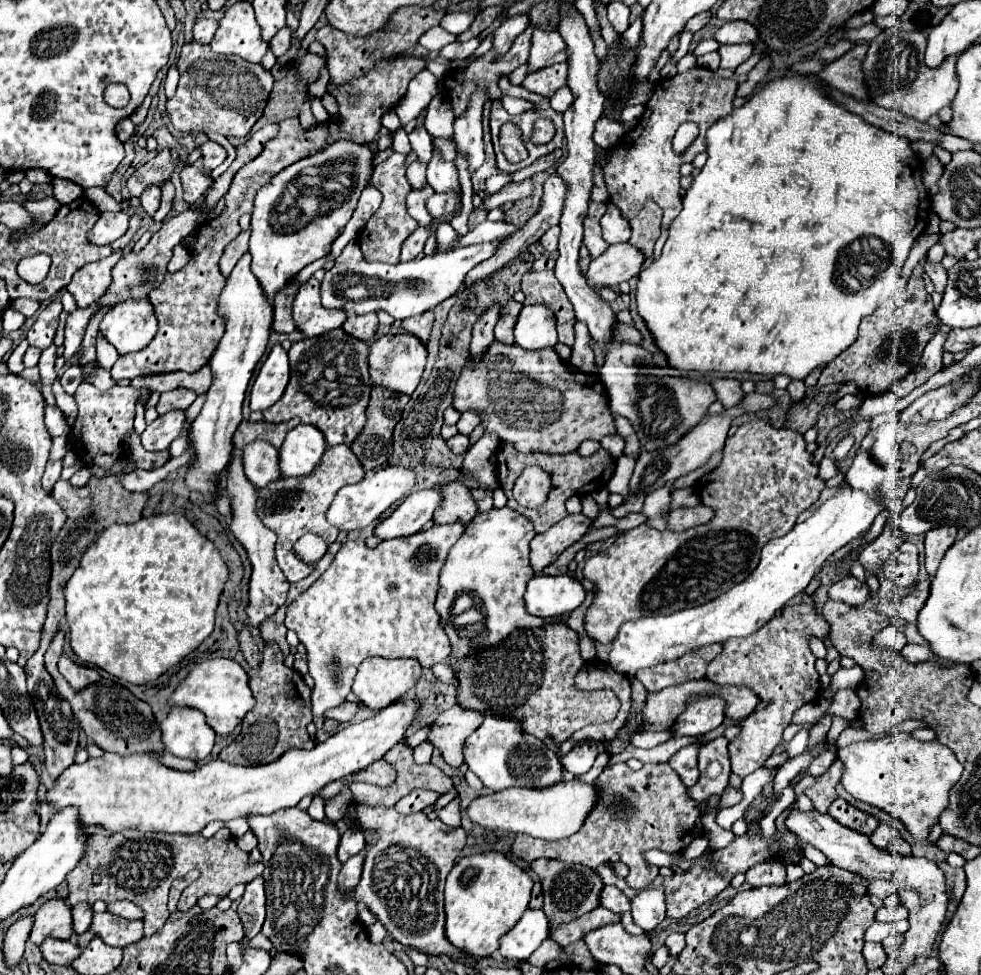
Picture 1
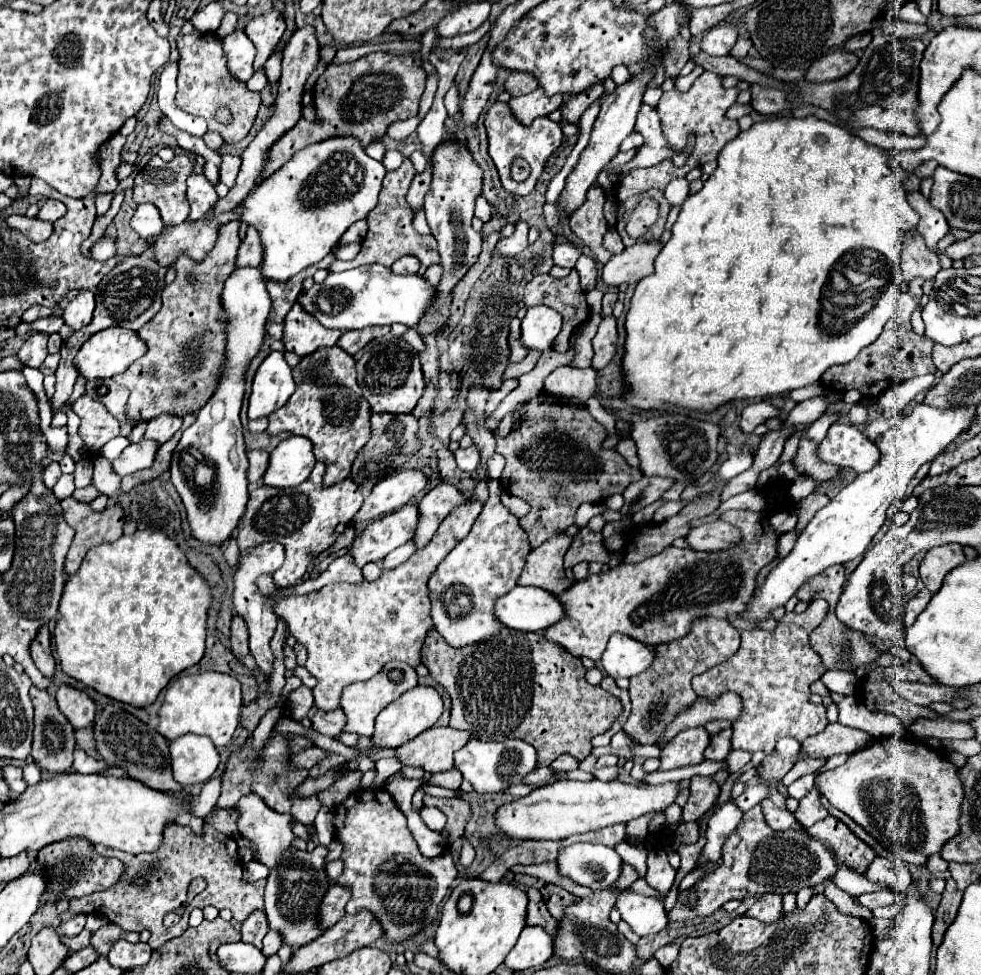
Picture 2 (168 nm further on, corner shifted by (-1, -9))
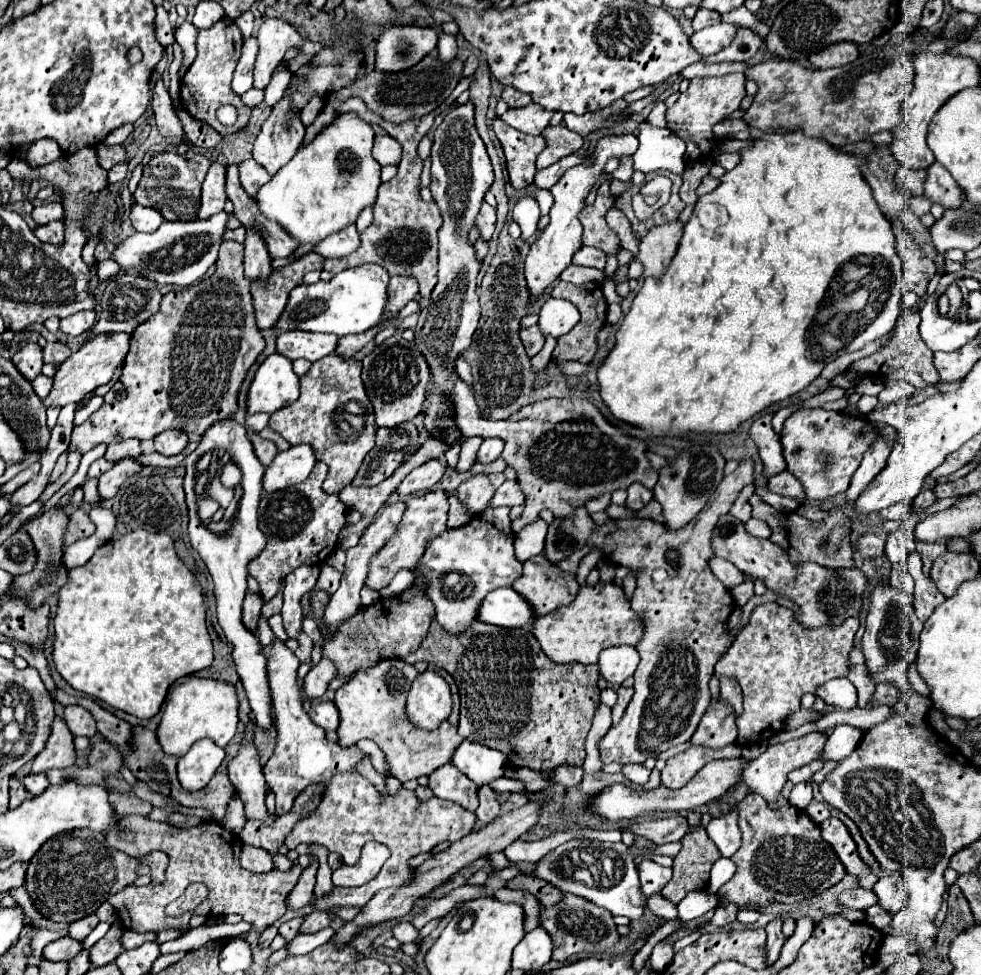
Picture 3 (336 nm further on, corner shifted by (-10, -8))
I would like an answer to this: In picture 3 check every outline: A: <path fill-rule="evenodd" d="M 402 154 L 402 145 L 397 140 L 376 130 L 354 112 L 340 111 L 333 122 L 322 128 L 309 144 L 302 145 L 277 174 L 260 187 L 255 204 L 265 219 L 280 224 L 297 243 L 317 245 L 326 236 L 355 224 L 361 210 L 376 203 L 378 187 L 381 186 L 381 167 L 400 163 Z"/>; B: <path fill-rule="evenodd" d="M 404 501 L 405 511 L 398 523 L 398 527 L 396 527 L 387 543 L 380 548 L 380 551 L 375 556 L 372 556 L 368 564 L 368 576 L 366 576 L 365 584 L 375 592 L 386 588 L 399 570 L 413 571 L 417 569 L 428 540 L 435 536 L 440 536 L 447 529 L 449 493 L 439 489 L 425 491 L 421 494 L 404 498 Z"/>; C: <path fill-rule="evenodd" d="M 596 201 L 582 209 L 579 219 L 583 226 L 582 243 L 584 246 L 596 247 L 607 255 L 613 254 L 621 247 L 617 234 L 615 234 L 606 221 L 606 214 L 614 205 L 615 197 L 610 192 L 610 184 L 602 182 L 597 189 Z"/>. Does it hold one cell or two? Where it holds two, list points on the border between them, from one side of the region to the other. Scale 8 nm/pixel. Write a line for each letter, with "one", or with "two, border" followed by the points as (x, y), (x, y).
A: two, border (376, 130), (370, 153), (381, 166)
B: one
C: one

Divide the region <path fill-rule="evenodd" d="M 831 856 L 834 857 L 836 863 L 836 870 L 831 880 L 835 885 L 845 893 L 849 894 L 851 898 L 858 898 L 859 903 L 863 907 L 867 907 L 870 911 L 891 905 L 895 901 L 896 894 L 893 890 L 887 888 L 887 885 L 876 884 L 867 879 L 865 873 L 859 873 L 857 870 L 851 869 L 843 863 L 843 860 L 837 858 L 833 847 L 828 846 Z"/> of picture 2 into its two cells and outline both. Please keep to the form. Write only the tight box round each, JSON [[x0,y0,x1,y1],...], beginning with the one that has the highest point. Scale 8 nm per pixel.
[[828,846,887,898],[858,888,896,911]]

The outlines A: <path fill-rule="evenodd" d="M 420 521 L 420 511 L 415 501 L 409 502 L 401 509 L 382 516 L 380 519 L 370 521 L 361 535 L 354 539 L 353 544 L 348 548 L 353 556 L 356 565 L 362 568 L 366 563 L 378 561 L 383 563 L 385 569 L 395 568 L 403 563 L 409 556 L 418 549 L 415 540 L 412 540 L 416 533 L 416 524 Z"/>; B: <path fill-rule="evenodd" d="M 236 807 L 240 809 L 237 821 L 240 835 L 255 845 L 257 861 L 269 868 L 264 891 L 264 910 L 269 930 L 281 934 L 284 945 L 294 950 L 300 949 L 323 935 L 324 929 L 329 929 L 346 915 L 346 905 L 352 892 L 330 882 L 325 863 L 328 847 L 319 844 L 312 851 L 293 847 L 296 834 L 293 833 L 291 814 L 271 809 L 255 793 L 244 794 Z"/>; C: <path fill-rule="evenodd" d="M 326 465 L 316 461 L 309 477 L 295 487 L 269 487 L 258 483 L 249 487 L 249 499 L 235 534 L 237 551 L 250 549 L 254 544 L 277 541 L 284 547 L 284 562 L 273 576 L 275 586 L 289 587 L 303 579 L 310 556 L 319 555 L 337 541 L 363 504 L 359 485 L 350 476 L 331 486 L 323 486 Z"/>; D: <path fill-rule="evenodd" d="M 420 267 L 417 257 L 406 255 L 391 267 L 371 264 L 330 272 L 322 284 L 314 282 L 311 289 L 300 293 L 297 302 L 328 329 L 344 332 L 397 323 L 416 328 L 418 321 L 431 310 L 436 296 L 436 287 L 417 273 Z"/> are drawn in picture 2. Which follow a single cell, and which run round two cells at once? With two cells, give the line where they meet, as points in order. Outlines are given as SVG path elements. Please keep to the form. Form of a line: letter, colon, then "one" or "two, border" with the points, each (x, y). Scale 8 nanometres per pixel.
A: two, border (411, 540), (406, 540), (396, 546), (381, 561)
B: two, border (331, 883), (319, 905), (318, 920), (319, 926), (323, 930)
C: one
D: two, border (390, 267), (393, 272), (399, 274), (416, 273)

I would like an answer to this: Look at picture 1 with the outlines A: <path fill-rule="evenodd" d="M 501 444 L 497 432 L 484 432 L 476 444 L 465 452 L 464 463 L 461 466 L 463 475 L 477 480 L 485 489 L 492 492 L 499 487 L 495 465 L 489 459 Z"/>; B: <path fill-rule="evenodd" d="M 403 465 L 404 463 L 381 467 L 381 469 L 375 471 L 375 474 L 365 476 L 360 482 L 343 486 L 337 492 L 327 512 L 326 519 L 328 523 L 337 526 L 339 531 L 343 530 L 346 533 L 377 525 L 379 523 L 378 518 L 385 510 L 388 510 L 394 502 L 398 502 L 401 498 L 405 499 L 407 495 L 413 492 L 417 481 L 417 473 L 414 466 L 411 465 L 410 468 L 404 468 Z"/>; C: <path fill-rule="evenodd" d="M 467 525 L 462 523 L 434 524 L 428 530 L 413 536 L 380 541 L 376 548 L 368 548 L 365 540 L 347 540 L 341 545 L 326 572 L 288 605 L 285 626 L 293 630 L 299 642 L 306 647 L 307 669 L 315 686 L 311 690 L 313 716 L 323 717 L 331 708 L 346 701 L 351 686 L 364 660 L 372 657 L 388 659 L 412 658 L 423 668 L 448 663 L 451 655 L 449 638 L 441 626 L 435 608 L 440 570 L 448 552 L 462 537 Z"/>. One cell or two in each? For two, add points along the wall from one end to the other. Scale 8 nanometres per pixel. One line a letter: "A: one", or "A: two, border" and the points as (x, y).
A: one
B: one
C: one

